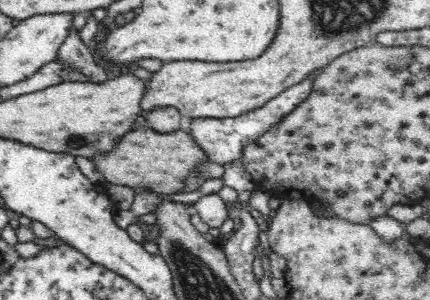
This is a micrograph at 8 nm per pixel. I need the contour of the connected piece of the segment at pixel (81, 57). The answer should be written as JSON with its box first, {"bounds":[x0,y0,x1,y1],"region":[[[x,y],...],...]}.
{"bounds":[57,25,106,83],"region":[[[73,25],[69,28],[69,35],[60,47],[57,57],[64,63],[76,67],[80,74],[89,77],[93,83],[106,82],[105,69],[94,62],[92,49],[81,39],[80,32]]]}

